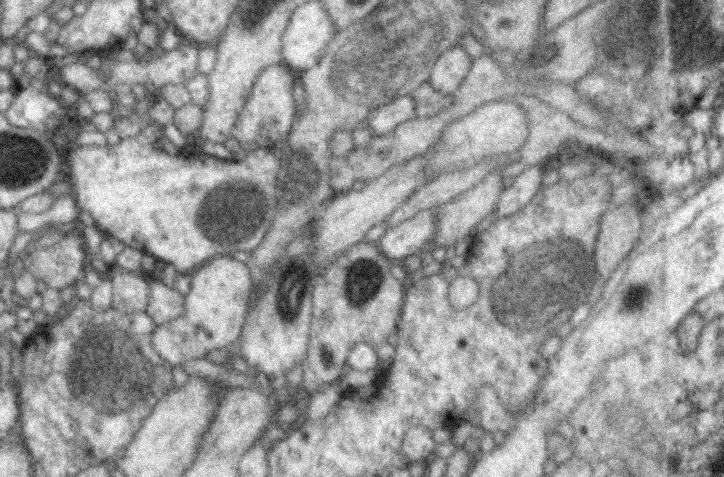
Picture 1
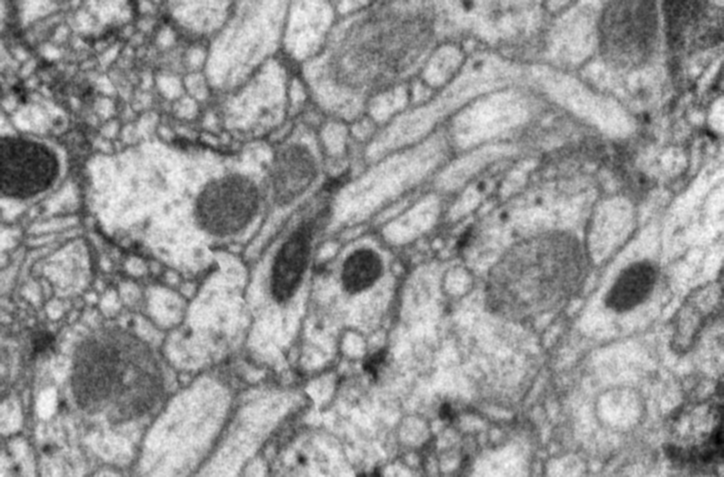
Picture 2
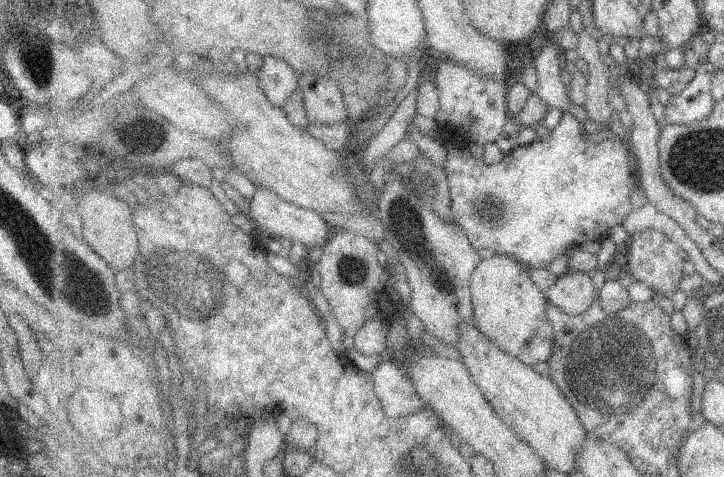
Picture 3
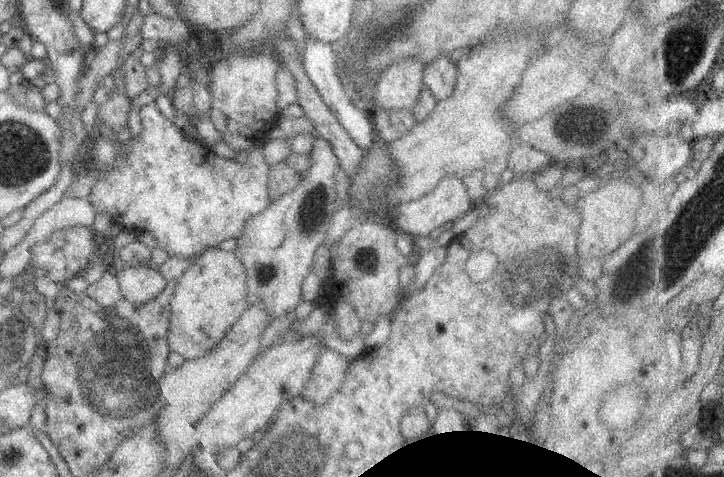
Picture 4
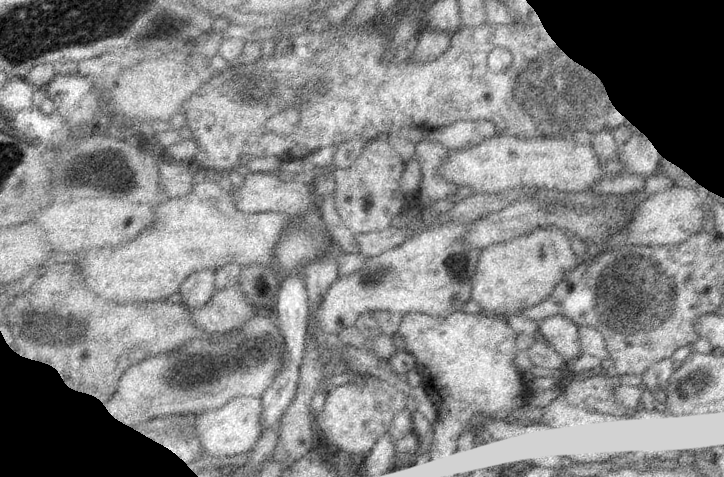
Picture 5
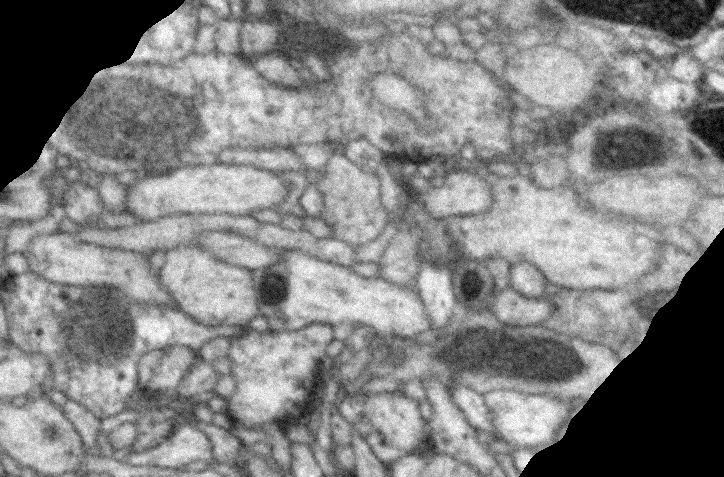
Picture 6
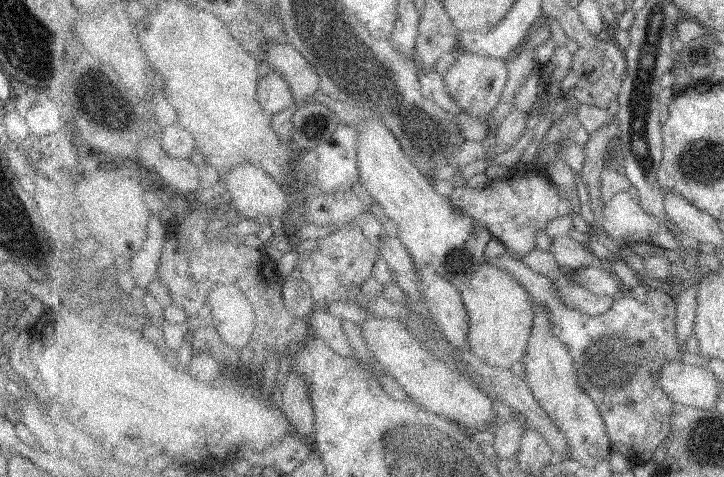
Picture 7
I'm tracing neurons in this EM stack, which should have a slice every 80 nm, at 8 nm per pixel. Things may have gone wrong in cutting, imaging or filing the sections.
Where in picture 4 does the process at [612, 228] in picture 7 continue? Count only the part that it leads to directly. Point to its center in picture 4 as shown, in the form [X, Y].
[70, 211]

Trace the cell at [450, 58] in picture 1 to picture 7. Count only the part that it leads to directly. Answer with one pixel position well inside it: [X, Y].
[274, 93]

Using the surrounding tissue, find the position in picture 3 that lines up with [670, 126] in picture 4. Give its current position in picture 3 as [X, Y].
[46, 133]

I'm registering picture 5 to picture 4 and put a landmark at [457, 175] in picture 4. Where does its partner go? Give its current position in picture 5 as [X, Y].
[246, 205]

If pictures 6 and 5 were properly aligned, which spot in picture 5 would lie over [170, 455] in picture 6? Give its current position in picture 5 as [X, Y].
[575, 419]

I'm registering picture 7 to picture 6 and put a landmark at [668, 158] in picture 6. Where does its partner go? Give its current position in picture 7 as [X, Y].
[89, 75]

